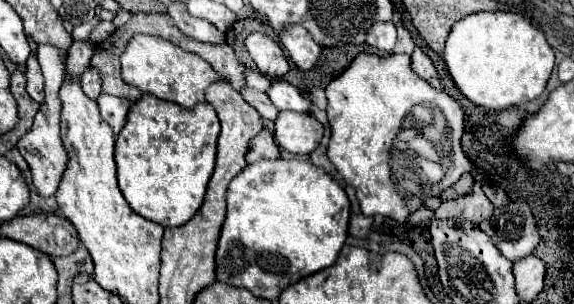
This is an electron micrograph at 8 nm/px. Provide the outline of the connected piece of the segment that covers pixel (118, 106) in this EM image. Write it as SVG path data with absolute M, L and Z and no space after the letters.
M101 93L96 101L99 105L101 117L111 125L113 135L119 135L119 131L125 125L131 101L119 99L119 97L113 97L113 95L105 93Z

